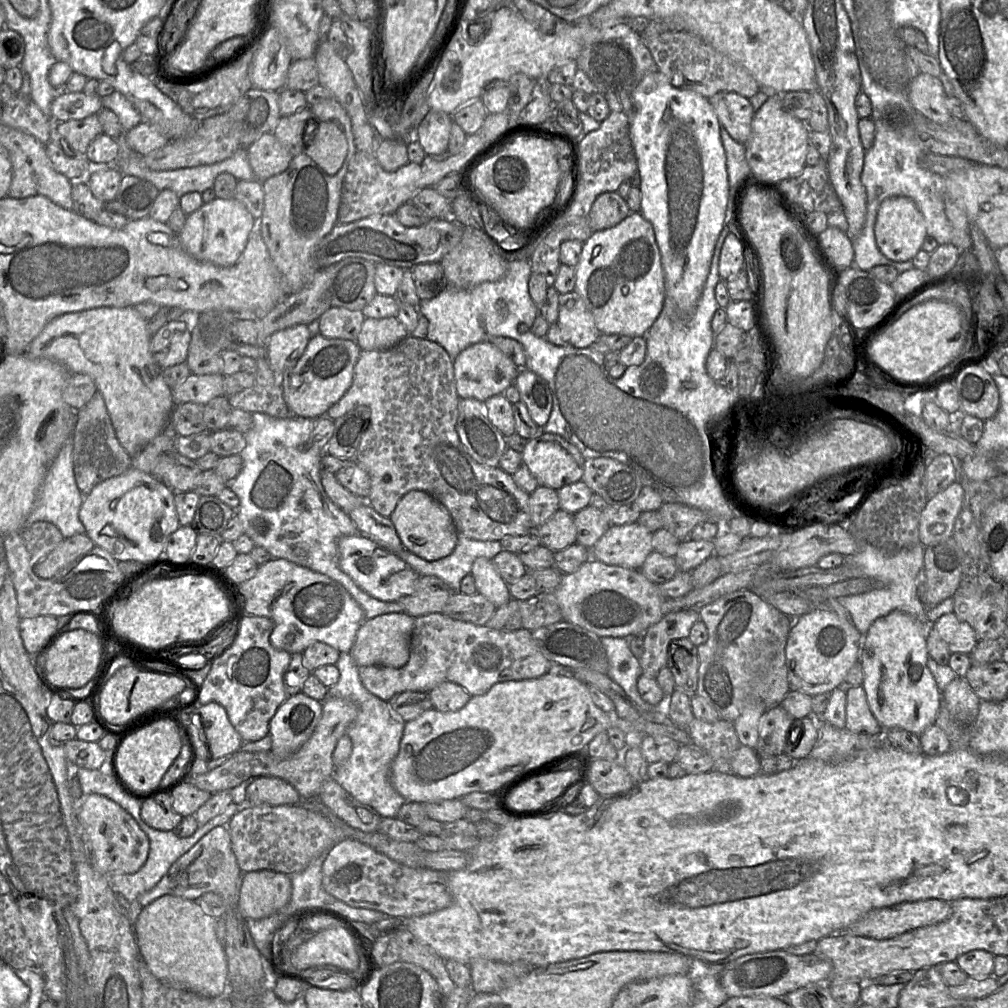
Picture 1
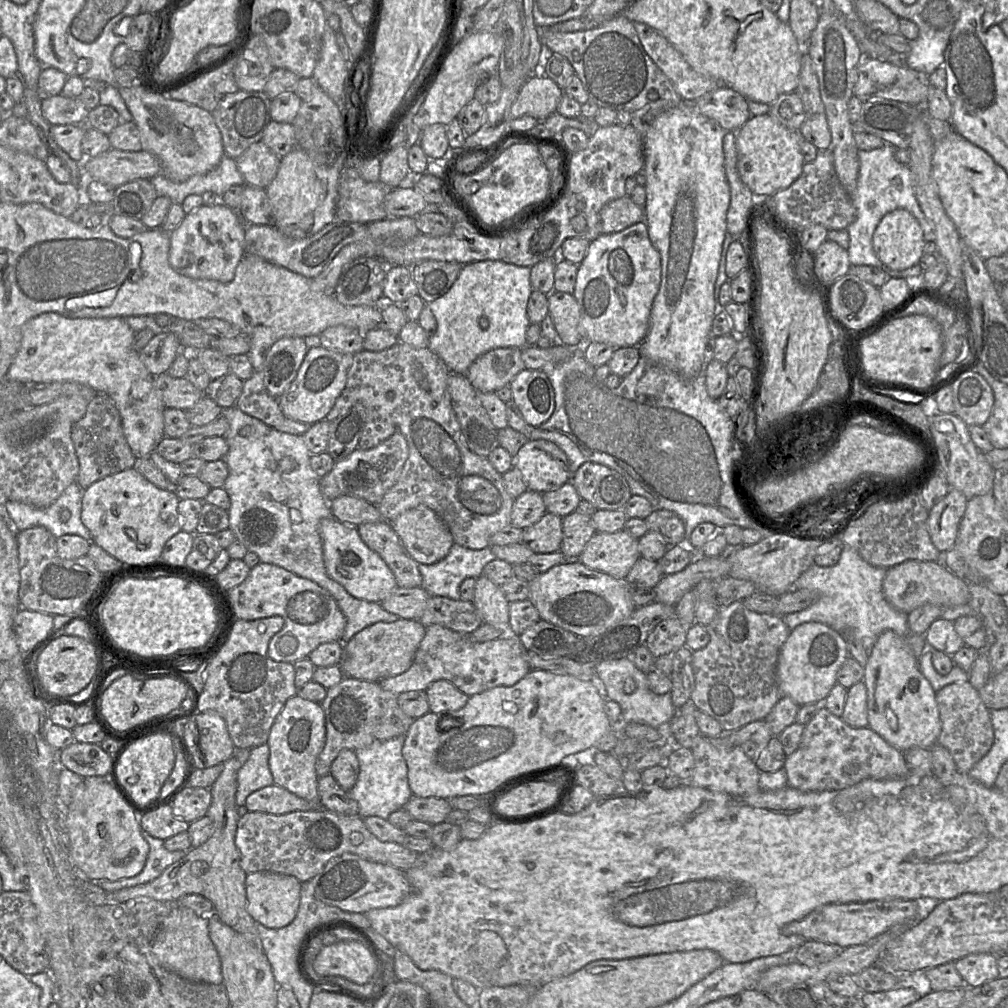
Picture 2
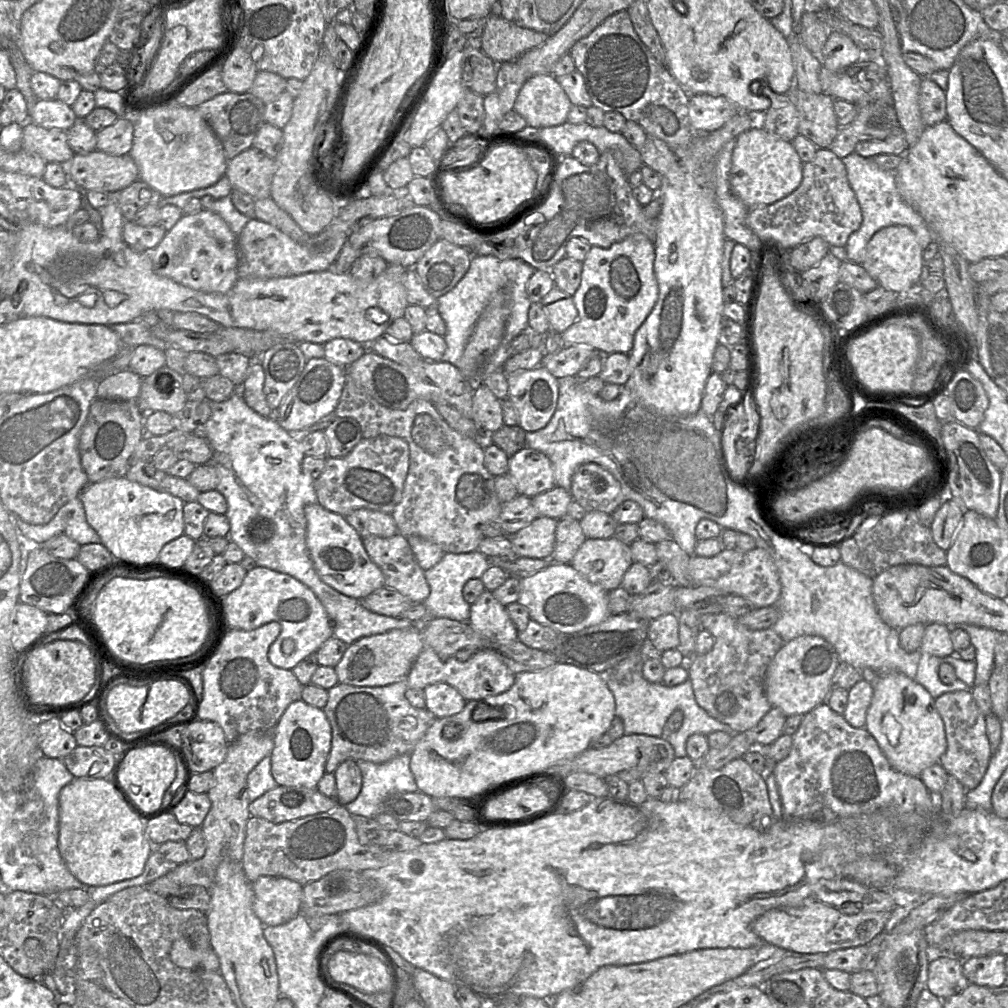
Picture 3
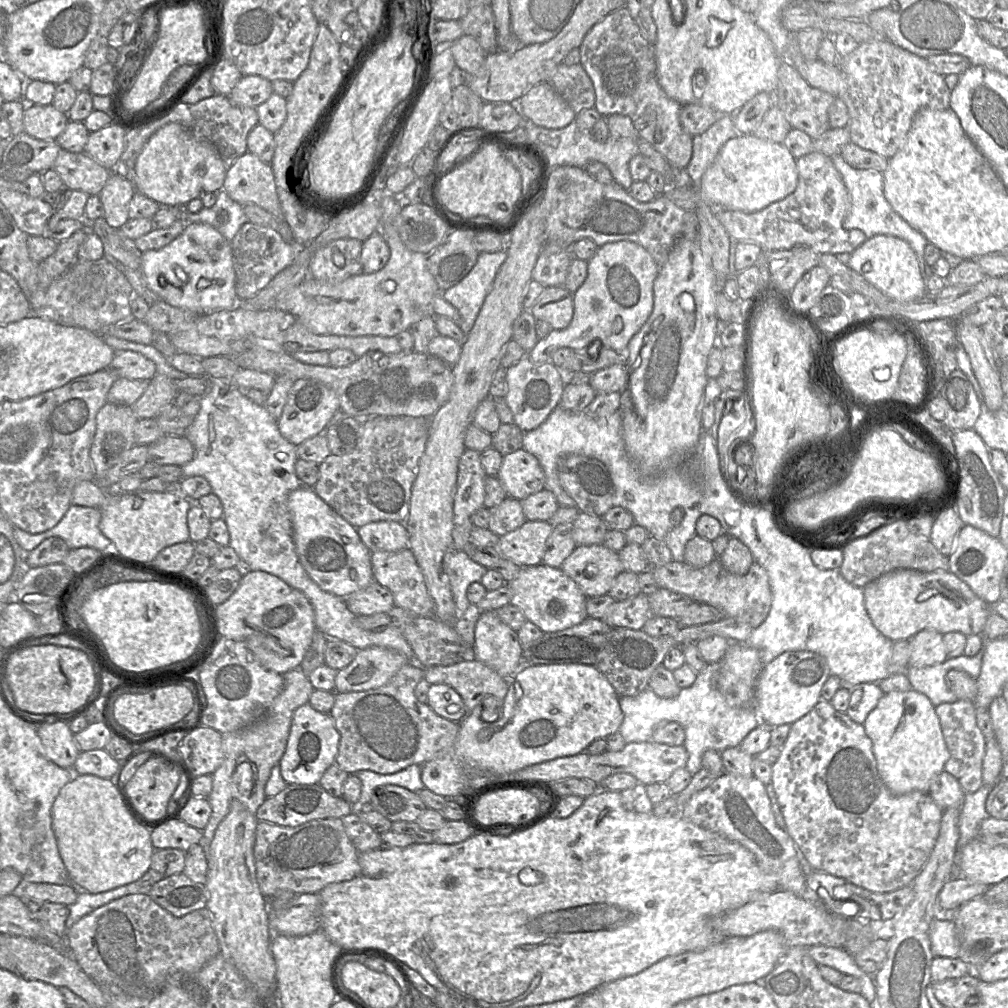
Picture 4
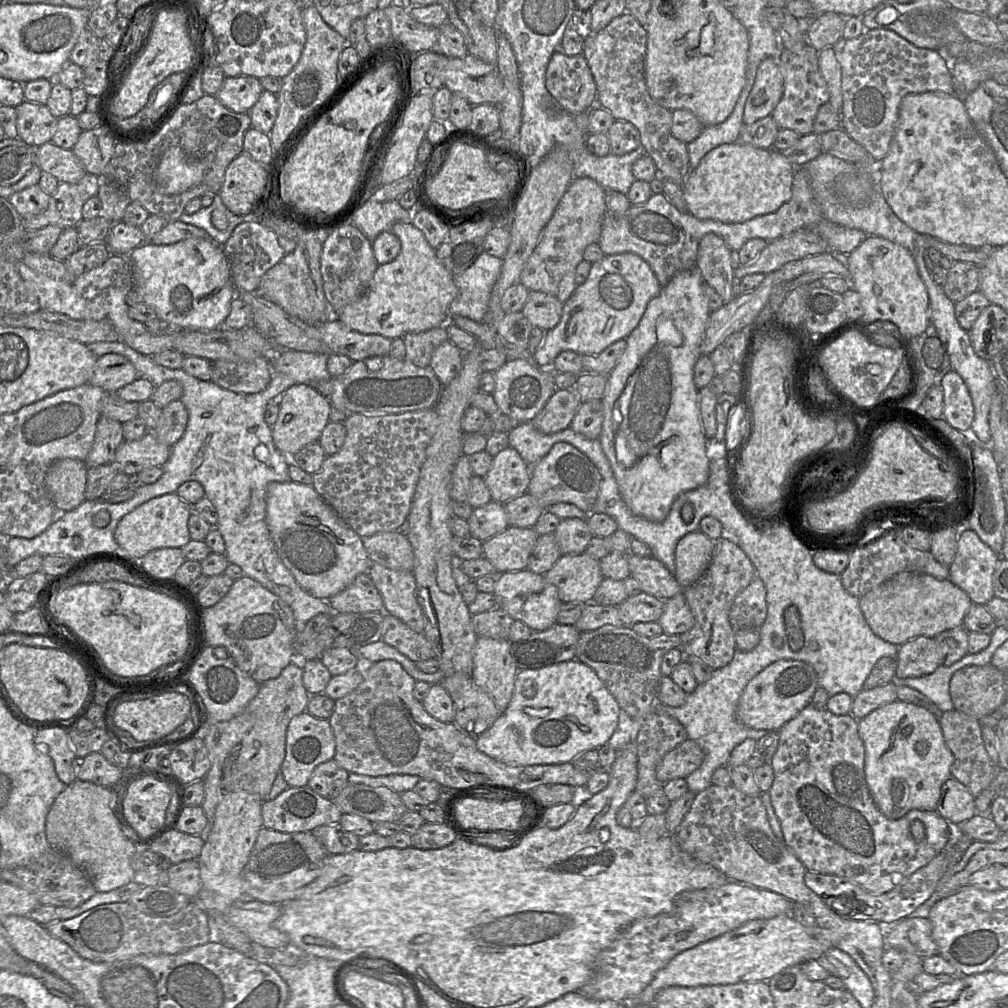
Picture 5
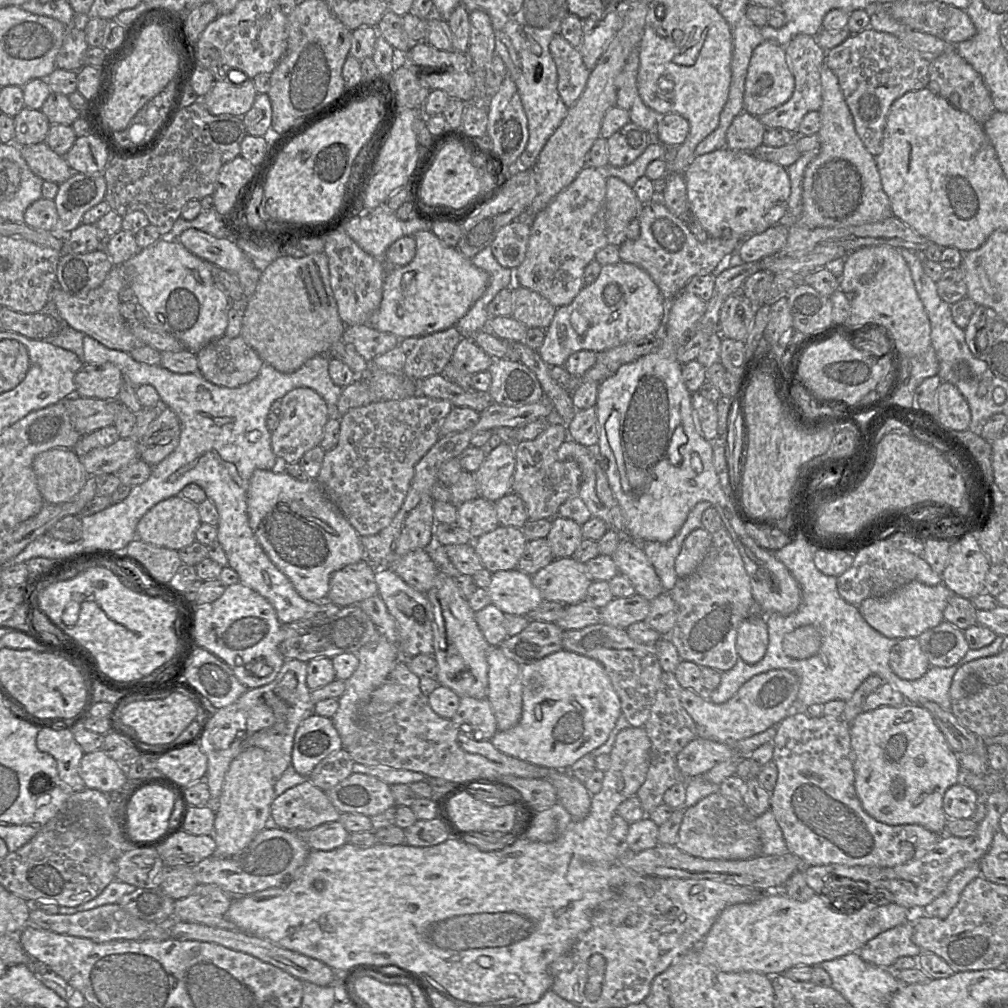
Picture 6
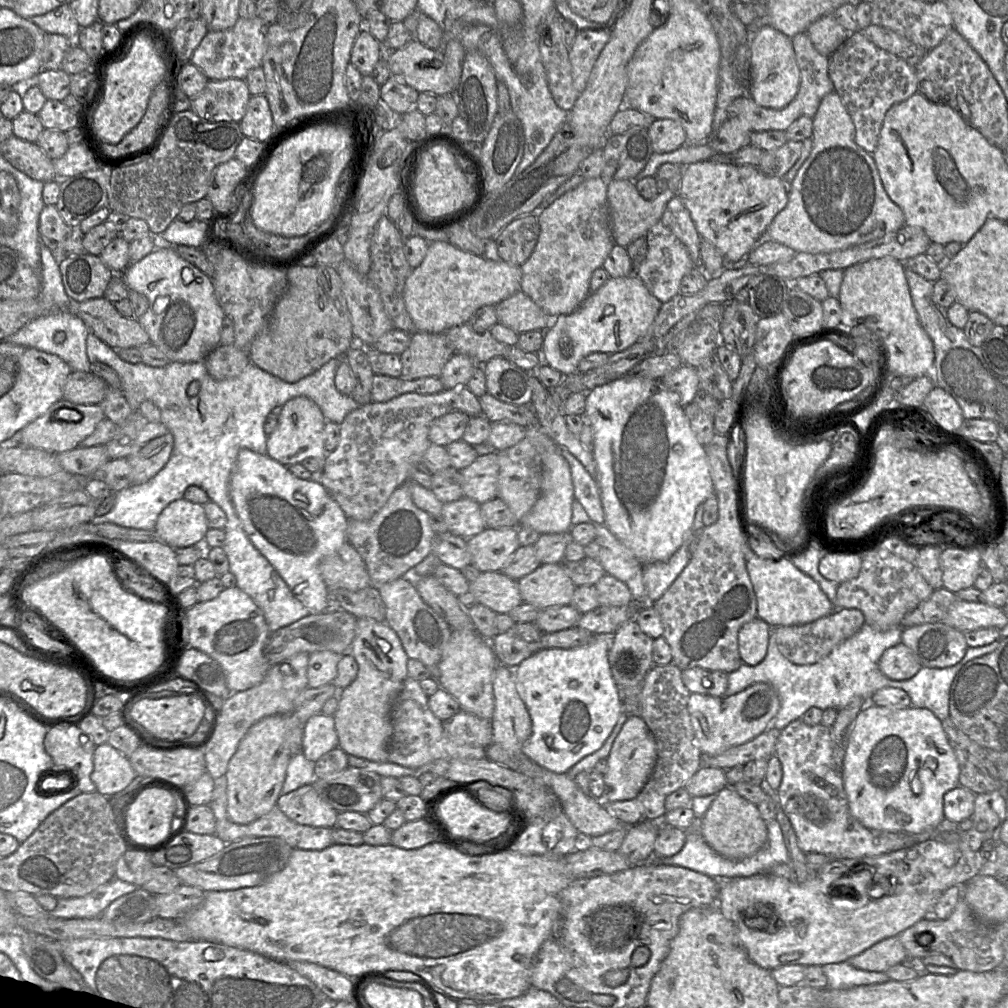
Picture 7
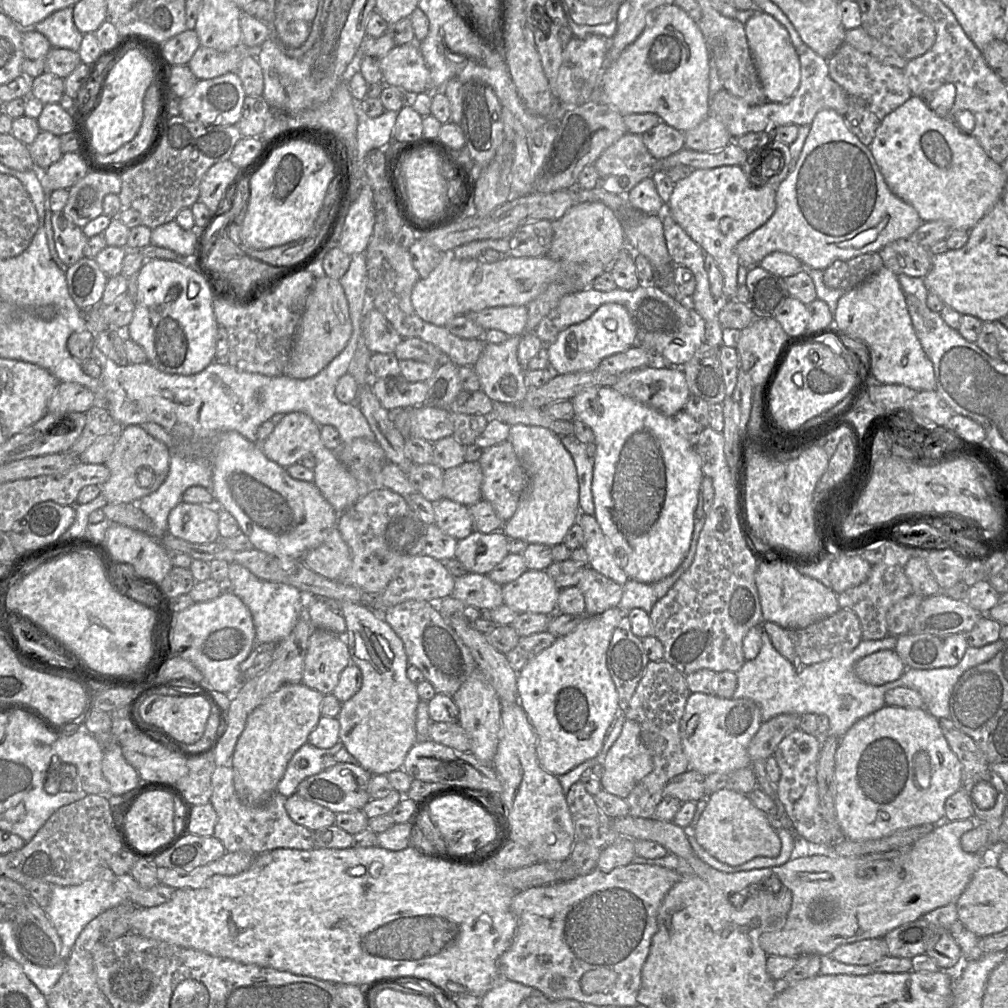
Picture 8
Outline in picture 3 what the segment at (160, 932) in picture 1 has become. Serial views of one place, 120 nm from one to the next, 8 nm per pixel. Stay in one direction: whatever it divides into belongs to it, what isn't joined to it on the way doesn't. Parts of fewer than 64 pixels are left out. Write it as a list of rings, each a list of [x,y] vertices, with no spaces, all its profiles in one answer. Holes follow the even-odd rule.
[[[177,939],[170,950],[171,961],[182,969],[219,972],[220,961],[212,948],[197,949],[187,939]]]

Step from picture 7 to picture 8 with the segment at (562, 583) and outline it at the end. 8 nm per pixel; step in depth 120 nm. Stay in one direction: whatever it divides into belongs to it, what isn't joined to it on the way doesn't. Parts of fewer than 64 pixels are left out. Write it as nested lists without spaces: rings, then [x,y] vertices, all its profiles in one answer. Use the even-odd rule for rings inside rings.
[[[527,570],[516,580],[502,586],[504,604],[517,613],[553,615],[557,611],[560,589],[546,571]]]

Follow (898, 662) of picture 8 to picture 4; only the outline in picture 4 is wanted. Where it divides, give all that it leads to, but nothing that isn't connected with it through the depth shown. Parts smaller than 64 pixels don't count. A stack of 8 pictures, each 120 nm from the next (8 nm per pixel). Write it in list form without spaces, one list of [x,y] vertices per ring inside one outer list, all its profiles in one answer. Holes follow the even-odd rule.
[[[933,629],[921,630],[910,639],[903,640],[910,641],[909,666],[928,667],[948,659],[943,634]]]

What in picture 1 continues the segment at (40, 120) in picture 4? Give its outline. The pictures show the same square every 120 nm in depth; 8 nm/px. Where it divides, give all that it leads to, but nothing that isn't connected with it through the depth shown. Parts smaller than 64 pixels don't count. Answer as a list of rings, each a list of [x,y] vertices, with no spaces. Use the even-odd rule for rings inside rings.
[[[58,92],[51,104],[51,115],[59,122],[80,120],[98,113],[102,106],[99,95],[87,95],[82,92]]]

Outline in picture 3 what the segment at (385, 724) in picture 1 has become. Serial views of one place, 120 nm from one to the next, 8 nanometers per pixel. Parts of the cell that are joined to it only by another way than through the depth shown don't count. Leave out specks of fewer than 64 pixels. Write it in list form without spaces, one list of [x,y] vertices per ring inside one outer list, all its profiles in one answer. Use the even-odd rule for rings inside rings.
[[[410,754],[397,756],[385,763],[356,761],[362,773],[362,788],[357,798],[345,805],[351,815],[372,817],[384,813],[387,795],[418,791],[410,769]]]

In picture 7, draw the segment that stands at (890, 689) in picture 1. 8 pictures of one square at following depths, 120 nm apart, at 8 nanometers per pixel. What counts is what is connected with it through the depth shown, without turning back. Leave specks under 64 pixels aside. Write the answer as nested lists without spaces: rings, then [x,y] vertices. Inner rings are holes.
[[[868,703],[857,715],[851,733],[848,737],[842,765],[842,779],[851,815],[864,827],[874,831],[905,832],[908,834],[922,834],[933,832],[939,823],[945,819],[943,797],[948,791],[959,785],[960,767],[954,751],[942,725],[929,709],[909,706],[907,708],[880,707]]]

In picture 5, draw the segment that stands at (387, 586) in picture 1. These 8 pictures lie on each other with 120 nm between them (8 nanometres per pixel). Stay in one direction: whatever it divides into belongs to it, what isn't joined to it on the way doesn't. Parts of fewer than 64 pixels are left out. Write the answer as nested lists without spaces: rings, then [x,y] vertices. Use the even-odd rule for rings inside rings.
[[[292,480],[271,482],[267,487],[266,523],[282,563],[299,586],[316,598],[328,601],[372,565],[362,537],[312,485]]]

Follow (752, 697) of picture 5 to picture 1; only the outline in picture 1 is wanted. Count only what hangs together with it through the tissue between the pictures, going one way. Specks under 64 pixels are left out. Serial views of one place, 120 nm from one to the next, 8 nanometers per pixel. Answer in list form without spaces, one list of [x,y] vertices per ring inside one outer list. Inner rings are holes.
[[[816,606],[813,610],[797,618],[792,618],[786,647],[785,658],[790,690],[810,696],[832,692],[836,687],[844,686],[845,677],[852,665],[859,660],[861,633],[853,623],[840,618],[827,606]]]

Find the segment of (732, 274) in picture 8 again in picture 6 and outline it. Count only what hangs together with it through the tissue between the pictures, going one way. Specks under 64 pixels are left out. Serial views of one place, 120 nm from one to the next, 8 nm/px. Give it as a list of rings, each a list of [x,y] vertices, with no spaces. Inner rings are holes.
[[[728,148],[694,156],[684,171],[688,208],[709,237],[740,238],[760,234],[784,221],[790,196],[786,168]]]

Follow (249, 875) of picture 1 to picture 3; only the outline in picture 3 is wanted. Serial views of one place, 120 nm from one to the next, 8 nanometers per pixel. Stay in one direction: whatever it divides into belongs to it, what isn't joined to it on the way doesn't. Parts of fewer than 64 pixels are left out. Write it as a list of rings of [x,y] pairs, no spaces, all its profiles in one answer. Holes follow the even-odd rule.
[[[261,876],[252,883],[255,915],[264,926],[278,926],[293,919],[301,909],[303,886],[275,876]]]

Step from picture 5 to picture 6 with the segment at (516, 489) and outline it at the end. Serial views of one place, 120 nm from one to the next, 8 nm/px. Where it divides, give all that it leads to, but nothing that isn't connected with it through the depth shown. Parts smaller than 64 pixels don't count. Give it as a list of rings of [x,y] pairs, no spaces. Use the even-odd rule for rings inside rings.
[[[502,442],[485,456],[474,478],[479,497],[496,502],[512,492],[516,444]]]

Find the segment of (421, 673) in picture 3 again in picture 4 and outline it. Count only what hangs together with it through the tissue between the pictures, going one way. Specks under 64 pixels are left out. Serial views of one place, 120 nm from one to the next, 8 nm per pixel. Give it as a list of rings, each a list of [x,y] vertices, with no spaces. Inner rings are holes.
[[[464,659],[453,665],[424,667],[423,679],[430,684],[447,684],[462,698],[470,713],[485,698],[496,698],[497,714],[502,714],[509,681],[476,659]]]

